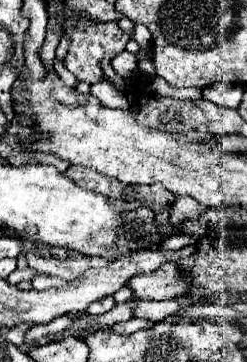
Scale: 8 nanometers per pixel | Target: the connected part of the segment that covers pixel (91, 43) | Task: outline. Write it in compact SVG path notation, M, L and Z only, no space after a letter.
M87 22L85 30L77 30L73 26L71 44L67 52L67 70L87 84L95 84L103 80L103 72L99 68L99 60L103 56L115 58L119 52L125 50L131 34L123 32L117 22Z

